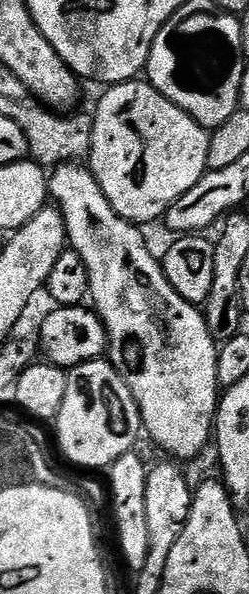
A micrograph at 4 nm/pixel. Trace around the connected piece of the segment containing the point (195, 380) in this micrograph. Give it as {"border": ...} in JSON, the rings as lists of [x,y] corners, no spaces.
{"border":[[[71,163],[58,166],[48,180],[50,194],[57,199],[56,204],[65,218],[68,246],[78,251],[91,273],[92,302],[97,302],[95,310],[105,322],[111,351],[121,355],[125,362],[129,385],[133,388],[137,404],[141,406],[144,430],[163,450],[175,454],[172,456],[178,460],[193,459],[208,443],[210,446],[215,431],[215,416],[219,410],[218,340],[210,330],[209,320],[202,308],[188,303],[173,288],[165,276],[162,260],[149,252],[145,235],[141,232],[144,230],[138,224],[129,222],[114,208],[97,176],[82,165]]]}

